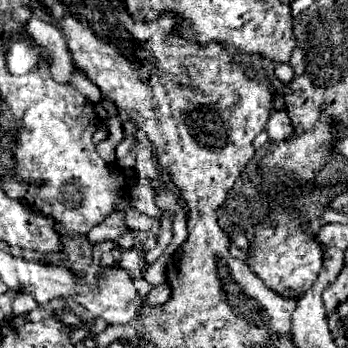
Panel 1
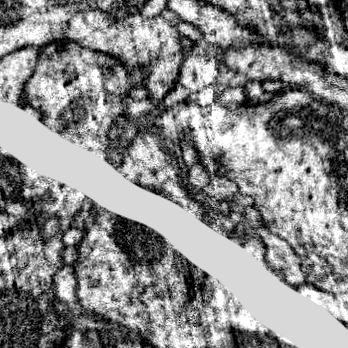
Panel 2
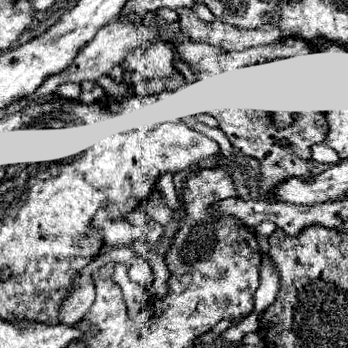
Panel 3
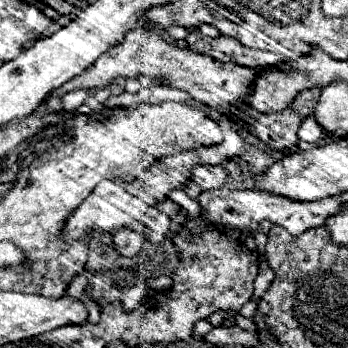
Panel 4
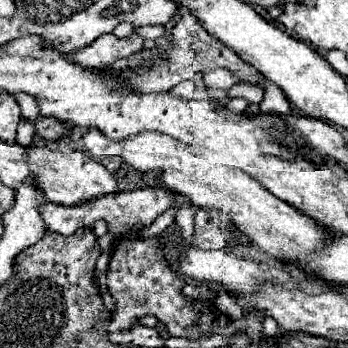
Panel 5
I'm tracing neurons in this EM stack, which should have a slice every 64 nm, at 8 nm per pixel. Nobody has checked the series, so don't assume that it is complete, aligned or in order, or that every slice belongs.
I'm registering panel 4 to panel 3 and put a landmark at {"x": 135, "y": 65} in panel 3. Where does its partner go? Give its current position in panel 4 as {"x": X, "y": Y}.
{"x": 138, "y": 85}

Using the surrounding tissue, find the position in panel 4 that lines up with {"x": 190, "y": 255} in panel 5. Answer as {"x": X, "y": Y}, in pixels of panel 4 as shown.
{"x": 172, "y": 254}

